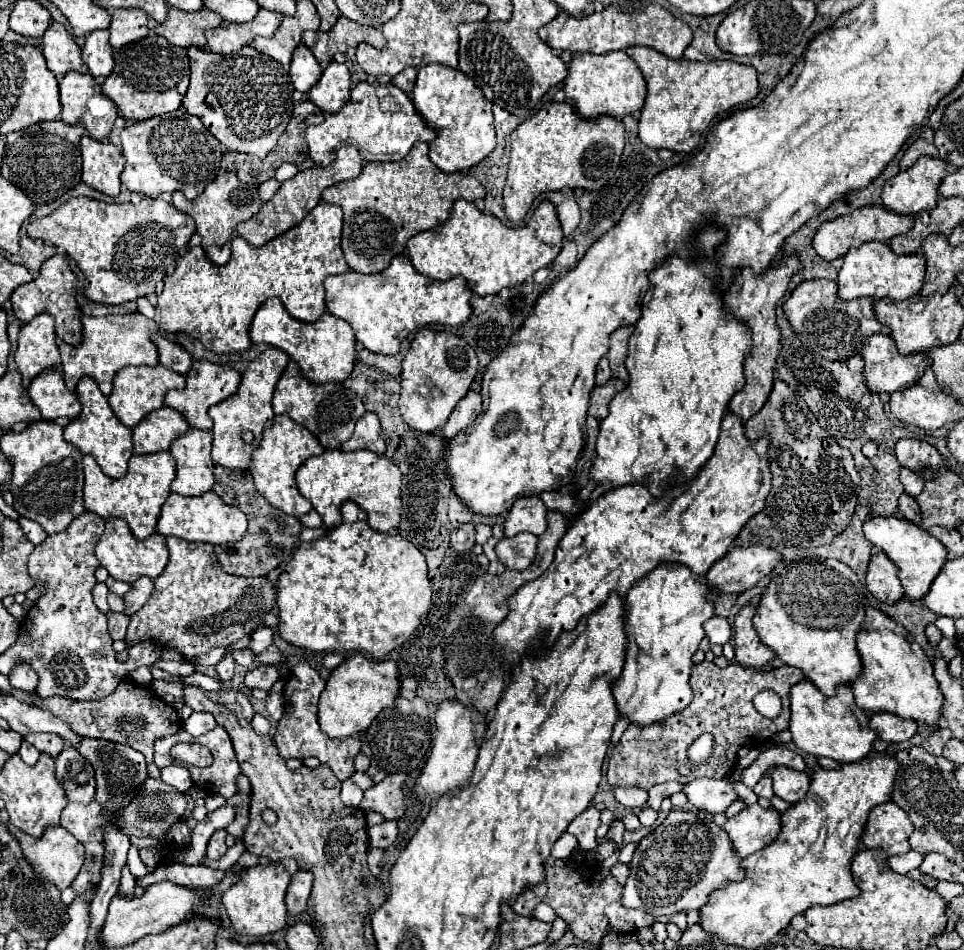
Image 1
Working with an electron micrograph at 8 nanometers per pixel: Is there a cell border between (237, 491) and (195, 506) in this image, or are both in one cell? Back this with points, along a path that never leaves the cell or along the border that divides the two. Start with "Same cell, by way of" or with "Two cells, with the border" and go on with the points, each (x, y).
Two cells, with the border (212, 490), (224, 502), (241, 509), (248, 519), (247, 532), (240, 541), (214, 546)

